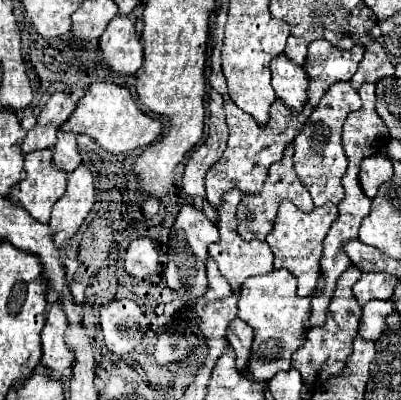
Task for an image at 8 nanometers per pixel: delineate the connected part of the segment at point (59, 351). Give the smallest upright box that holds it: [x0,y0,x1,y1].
[42,303,70,379]

